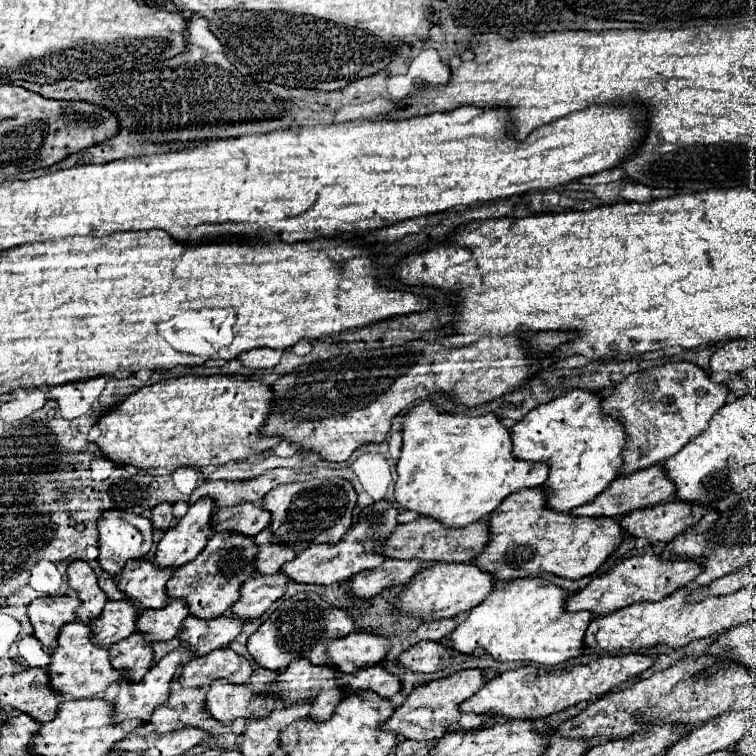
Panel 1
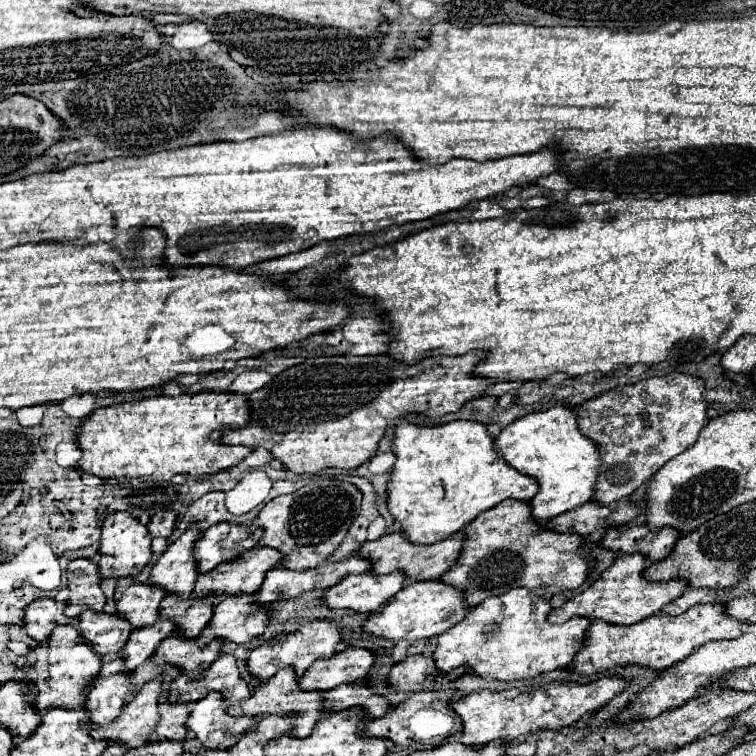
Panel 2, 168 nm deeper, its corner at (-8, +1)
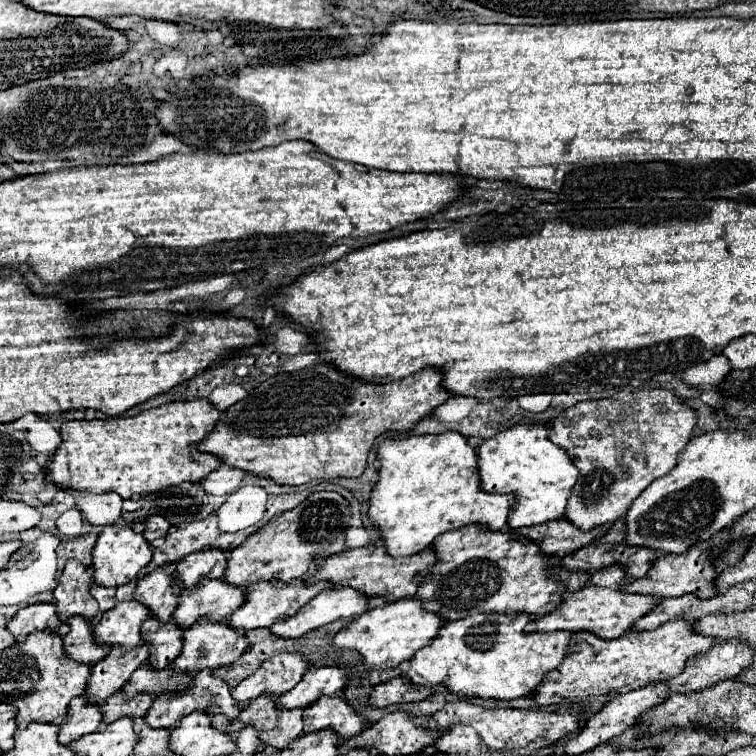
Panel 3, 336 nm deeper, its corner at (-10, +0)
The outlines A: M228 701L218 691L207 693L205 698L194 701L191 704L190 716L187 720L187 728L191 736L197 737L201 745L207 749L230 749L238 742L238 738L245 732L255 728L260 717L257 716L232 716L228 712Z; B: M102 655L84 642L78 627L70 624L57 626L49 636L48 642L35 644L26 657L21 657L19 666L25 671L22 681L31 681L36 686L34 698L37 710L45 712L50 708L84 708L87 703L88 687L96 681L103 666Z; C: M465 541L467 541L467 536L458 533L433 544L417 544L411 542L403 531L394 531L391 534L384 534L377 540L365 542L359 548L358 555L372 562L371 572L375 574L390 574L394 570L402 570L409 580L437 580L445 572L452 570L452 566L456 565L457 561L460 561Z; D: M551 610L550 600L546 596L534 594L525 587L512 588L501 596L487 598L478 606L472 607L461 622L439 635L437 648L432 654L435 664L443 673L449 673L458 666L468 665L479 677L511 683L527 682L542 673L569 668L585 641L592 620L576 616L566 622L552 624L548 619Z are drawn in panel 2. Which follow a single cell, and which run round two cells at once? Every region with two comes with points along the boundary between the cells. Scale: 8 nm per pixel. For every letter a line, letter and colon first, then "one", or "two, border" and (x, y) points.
A: one
B: one
C: one
D: one

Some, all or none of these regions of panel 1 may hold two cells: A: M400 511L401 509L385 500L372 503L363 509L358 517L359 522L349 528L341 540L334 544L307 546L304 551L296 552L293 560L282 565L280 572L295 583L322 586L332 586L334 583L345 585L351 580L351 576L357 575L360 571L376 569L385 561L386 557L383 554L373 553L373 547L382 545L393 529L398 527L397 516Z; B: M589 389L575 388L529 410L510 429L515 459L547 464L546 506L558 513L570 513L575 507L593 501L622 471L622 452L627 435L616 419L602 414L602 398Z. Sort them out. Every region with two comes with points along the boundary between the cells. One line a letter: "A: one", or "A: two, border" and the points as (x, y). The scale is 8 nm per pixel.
A: one
B: one

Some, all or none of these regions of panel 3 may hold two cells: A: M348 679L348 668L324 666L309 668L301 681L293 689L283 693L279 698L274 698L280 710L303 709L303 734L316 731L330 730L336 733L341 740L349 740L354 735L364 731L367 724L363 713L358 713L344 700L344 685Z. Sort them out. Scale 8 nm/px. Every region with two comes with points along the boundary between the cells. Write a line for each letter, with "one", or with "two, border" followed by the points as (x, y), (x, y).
A: two, border (340, 694), (322, 695), (304, 710)

